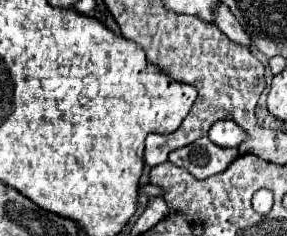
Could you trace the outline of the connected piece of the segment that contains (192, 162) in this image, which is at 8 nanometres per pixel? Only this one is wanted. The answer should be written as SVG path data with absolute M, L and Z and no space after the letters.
M203 136L199 138L199 142L191 142L191 146L173 150L169 154L169 162L189 170L199 180L205 180L225 170L237 156L239 156L237 148L215 146L207 136Z

